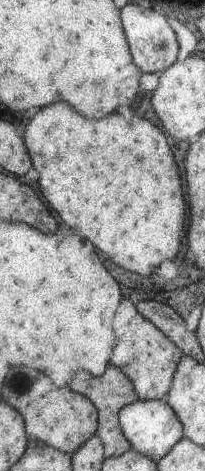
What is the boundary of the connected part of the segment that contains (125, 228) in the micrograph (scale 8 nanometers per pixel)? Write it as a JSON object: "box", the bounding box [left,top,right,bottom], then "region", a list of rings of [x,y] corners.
{"box":[23,102,186,276],"region":[[[58,102],[58,104],[52,103],[46,107],[39,108],[34,116],[29,117],[23,137],[28,152],[31,153],[32,166],[39,174],[37,181],[40,194],[42,194],[44,200],[48,201],[48,206],[52,209],[52,212],[56,212],[58,218],[60,218],[60,222],[66,224],[68,228],[72,228],[72,230],[78,228],[78,232],[84,234],[116,266],[142,276],[148,276],[153,274],[153,268],[158,266],[165,258],[172,260],[178,254],[178,250],[180,250],[180,238],[184,234],[182,228],[184,228],[184,212],[186,212],[186,204],[184,204],[184,198],[182,198],[184,196],[184,192],[182,192],[184,186],[182,186],[182,180],[178,176],[172,152],[170,152],[170,148],[166,144],[166,138],[164,138],[164,134],[152,122],[138,116],[132,116],[128,120],[128,128],[126,128],[126,120],[122,116],[118,116],[116,111],[108,114],[108,116],[104,116],[102,120],[86,120],[76,110],[70,108],[68,104]]]}

